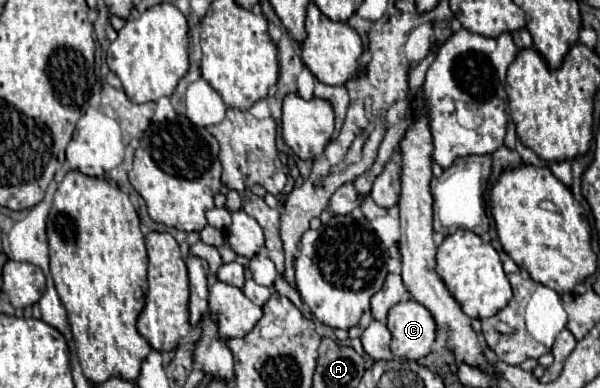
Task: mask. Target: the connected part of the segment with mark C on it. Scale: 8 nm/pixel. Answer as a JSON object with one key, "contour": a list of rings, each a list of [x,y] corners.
{"contour":[[[405,300],[389,310],[387,328],[393,334],[391,352],[397,358],[423,358],[435,342],[435,320],[431,312],[415,300]]]}

